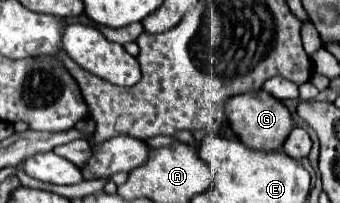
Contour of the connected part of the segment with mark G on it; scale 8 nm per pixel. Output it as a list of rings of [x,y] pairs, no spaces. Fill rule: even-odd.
[[[263,90],[259,94],[239,94],[239,98],[231,98],[231,106],[227,106],[227,118],[231,118],[229,124],[233,132],[247,148],[265,150],[265,152],[281,150],[289,132],[295,126],[287,106],[277,98],[271,98],[271,94]]]

